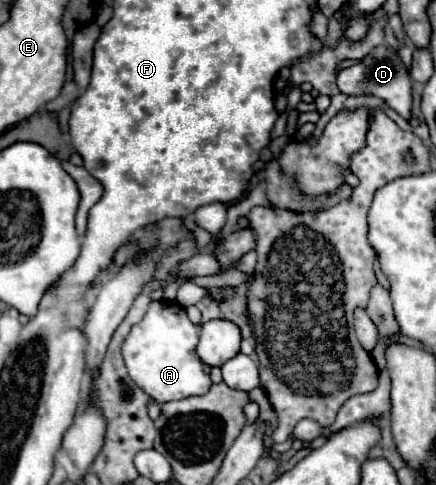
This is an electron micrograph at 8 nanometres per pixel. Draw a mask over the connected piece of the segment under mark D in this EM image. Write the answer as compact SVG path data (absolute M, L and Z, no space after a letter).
M378 45L374 47L364 59L360 59L356 65L346 67L338 73L338 89L344 95L352 95L352 97L360 97L360 95L374 95L382 101L386 101L386 105L390 109L394 109L396 113L400 113L404 119L410 119L410 109L412 109L412 75L410 69L404 65L404 61L400 59L398 51L388 47L388 45Z

